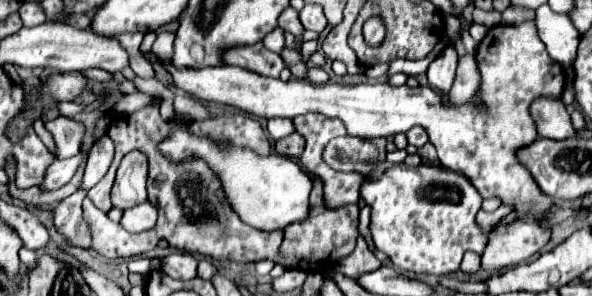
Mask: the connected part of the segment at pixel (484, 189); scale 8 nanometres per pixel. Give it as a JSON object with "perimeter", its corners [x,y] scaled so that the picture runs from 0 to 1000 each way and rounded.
{"perimeter":[[[889,71],[878,84],[838,84],[831,91],[821,125],[811,139],[811,172],[804,172],[804,213],[807,240],[814,260],[811,301],[807,301],[807,334],[801,348],[787,355],[767,355],[767,348],[750,348],[750,328],[733,307],[730,294],[662,294],[662,287],[571,287],[571,280],[551,280],[551,287],[530,287],[524,274],[510,267],[490,267],[490,274],[473,274],[473,267],[449,267],[446,253],[429,253],[426,240],[416,240],[409,226],[389,226],[389,220],[372,220],[372,226],[345,226],[345,233],[297,233],[284,226],[287,253],[294,260],[297,294],[311,301],[318,321],[338,334],[338,341],[361,341],[361,348],[378,348],[402,361],[422,389],[459,402],[459,395],[483,395],[497,402],[503,389],[517,382],[541,382],[554,402],[574,402],[584,429],[584,449],[591,463],[611,463],[611,470],[632,470],[632,463],[659,463],[669,449],[686,449],[693,429],[709,422],[720,436],[726,483],[736,497],[740,537],[750,564],[764,578],[784,584],[794,618],[807,639],[814,666],[841,666],[848,686],[865,693],[872,726],[878,740],[885,733],[912,733],[929,713],[936,679],[926,659],[916,659],[909,618],[899,605],[895,578],[875,544],[872,517],[882,497],[892,497],[895,483],[905,476],[905,416],[892,382],[892,361],[902,334],[909,328],[946,328],[953,307],[956,253],[953,226],[939,206],[929,199],[922,179],[919,145],[912,139],[905,111],[902,71]]]}

